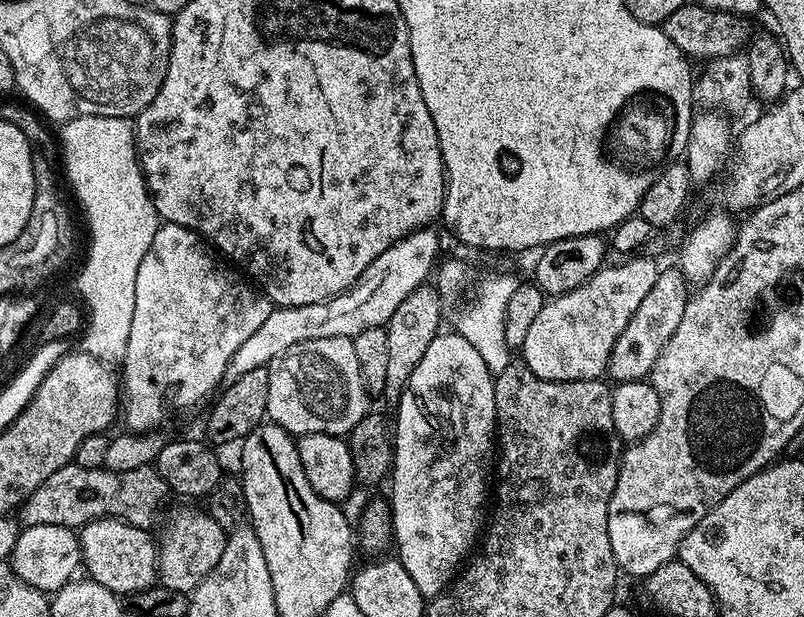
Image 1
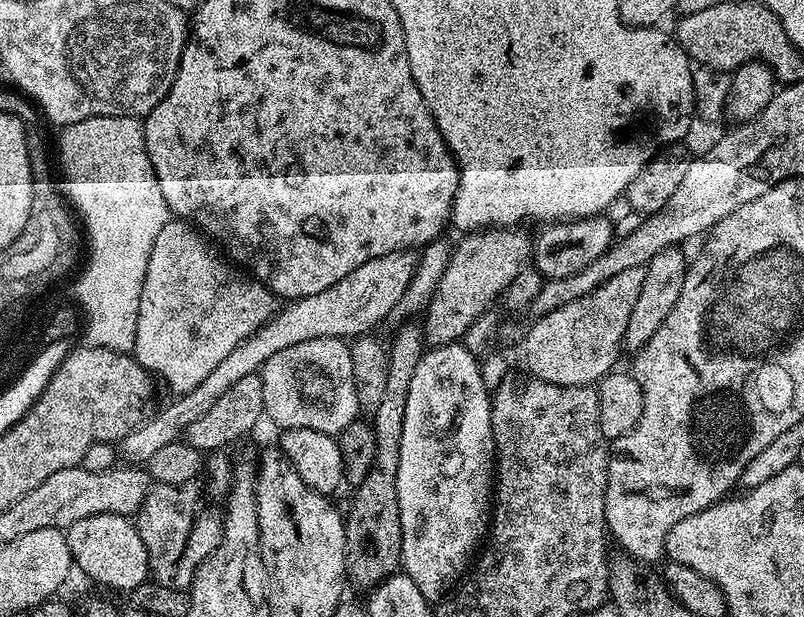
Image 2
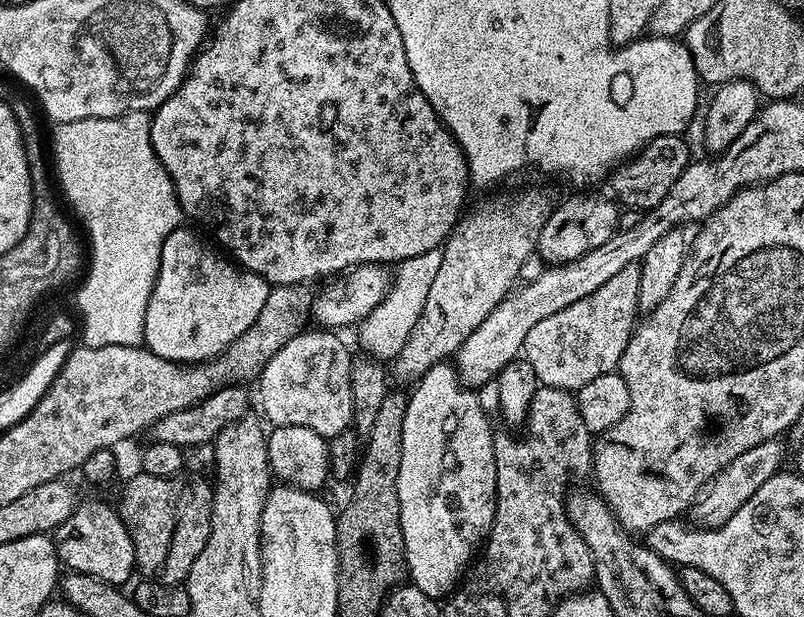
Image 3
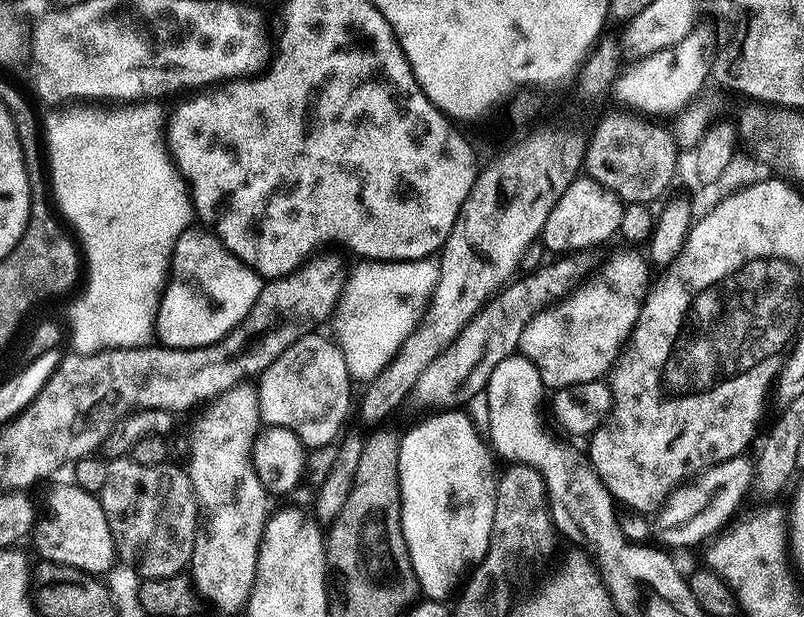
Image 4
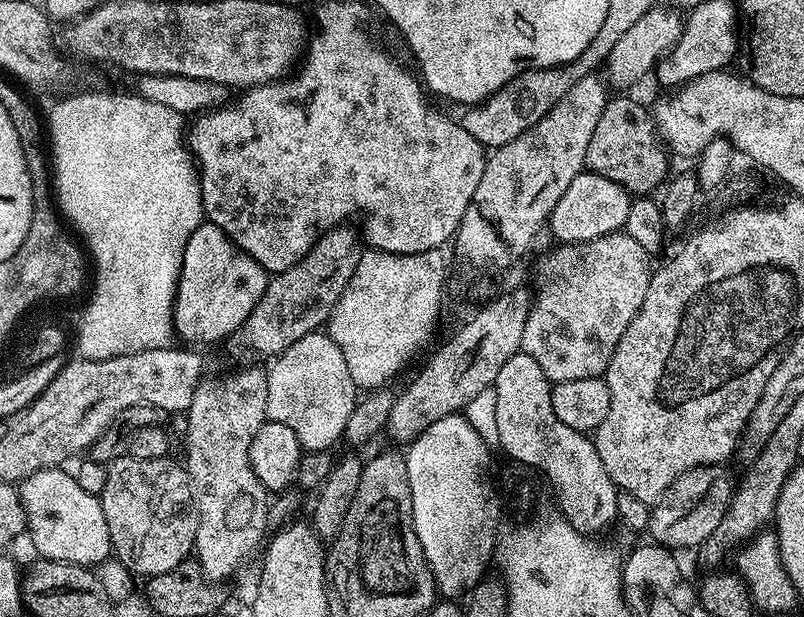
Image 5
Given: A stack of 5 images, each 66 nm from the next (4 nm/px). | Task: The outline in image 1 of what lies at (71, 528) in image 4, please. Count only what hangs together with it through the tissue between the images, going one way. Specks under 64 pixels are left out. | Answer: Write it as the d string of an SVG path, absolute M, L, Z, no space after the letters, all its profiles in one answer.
M92 520L85 524L78 532L80 538L80 555L82 557L83 571L106 590L117 594L135 594L153 587L158 580L158 544L151 531L136 528L133 524L127 524L125 520Z

